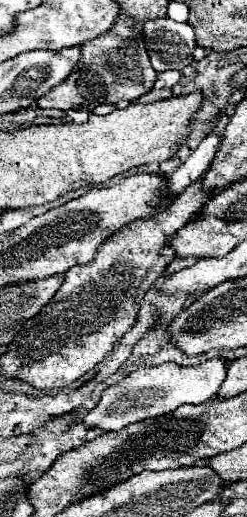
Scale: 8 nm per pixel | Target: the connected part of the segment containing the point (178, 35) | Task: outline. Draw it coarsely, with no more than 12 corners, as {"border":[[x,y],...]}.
{"border":[[150,20],[144,40],[158,72],[194,60],[196,34],[188,22]]}

